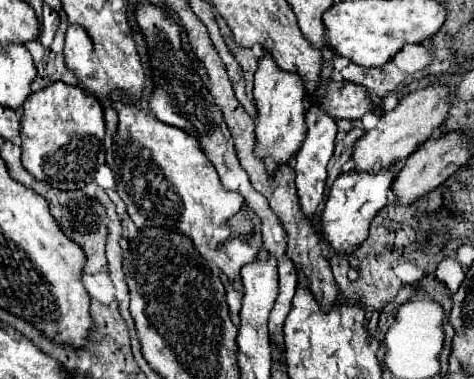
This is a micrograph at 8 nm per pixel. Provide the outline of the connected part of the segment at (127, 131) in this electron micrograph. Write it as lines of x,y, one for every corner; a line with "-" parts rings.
120,92
112,94
112,100
120,124
106,152
106,162
116,176
118,196
128,206
132,222
138,228
154,226
186,234
202,258
234,282
242,266
256,260
262,246
258,232
254,232
250,242
228,238
228,218
244,208
244,198
222,186
214,164
204,156
196,138
156,120
134,104
124,104

